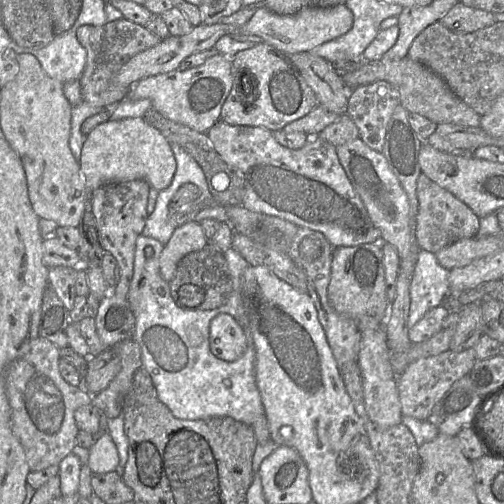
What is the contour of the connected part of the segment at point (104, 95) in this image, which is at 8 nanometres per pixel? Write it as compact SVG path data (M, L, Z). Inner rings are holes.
M125 18L108 22L100 27L81 26L77 30L77 36L87 51L86 64L79 77L82 101L97 107L106 107L127 97L130 86L117 85L117 73L133 56L161 41L145 26Z

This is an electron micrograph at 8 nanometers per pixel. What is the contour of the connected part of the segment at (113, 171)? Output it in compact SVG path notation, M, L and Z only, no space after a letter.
M139 117L107 121L92 130L86 135L79 167L85 187L90 192L104 185L137 179L144 179L151 187L157 191L161 191L167 188L172 182L176 171L176 160L166 138L156 128L149 125L143 117Z

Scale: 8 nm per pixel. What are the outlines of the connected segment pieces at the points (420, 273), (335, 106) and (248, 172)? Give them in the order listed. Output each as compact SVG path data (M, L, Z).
M419 249L410 285L408 328L430 309L445 303L450 294L449 272L438 263L434 253Z
M309 52L291 54L289 59L315 93L319 106L340 116L346 114L349 89L332 63Z
M220 120L206 134L220 157L243 173L245 194L242 206L246 209L277 216L297 226L321 232L334 248L382 243L381 232L373 225L360 196L340 164L336 147L318 135L311 137L302 148L294 150L280 145L273 132L263 127L229 125Z

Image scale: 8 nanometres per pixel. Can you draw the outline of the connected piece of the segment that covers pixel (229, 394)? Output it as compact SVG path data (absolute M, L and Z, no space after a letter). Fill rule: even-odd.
M144 235L138 236L135 244L133 276L127 299L136 318L133 339L140 346L142 368L149 373L159 400L168 407L175 417L180 419L201 419L213 416L228 416L251 425L259 417L265 415L265 409L256 384L256 352L249 327L248 312L241 295L242 277L249 263L236 250L231 252L229 258L234 269L234 280L227 302L212 310L189 311L175 304L170 293L169 284L160 275L159 257L163 248L164 245L157 239ZM222 313L234 317L243 329L247 341L247 350L238 360L233 362L217 358L210 350L210 322L215 316Z

